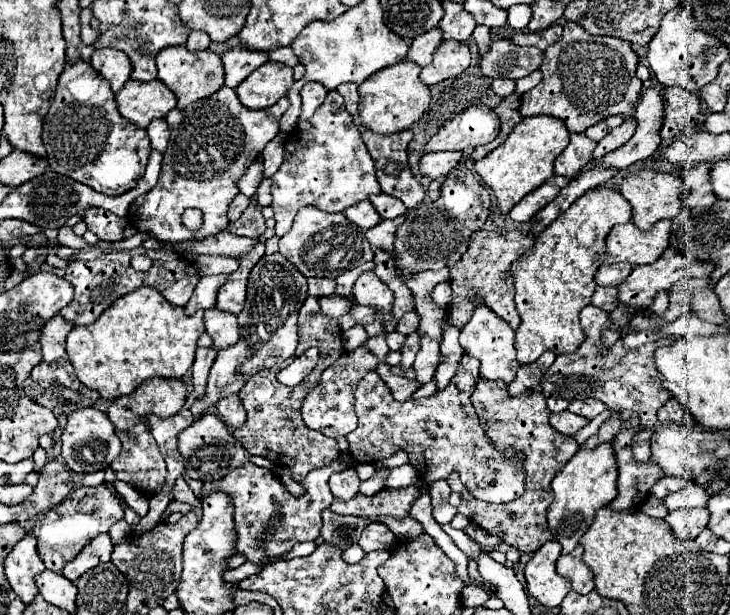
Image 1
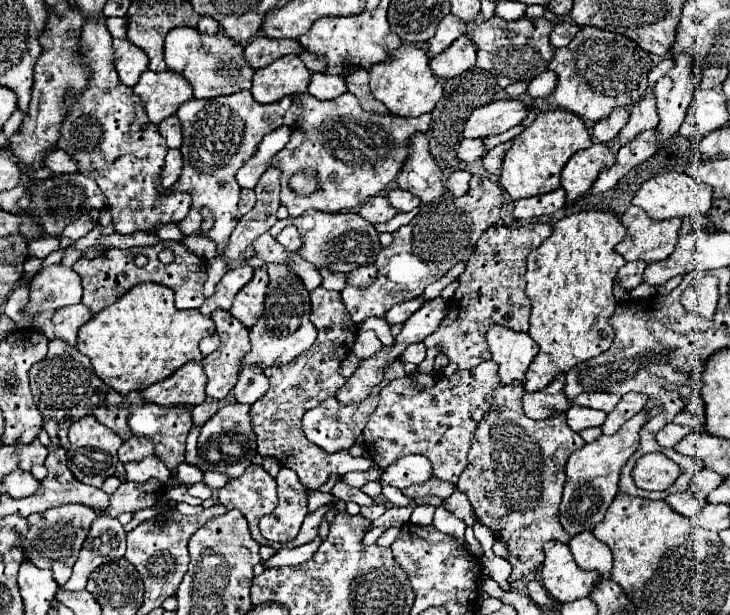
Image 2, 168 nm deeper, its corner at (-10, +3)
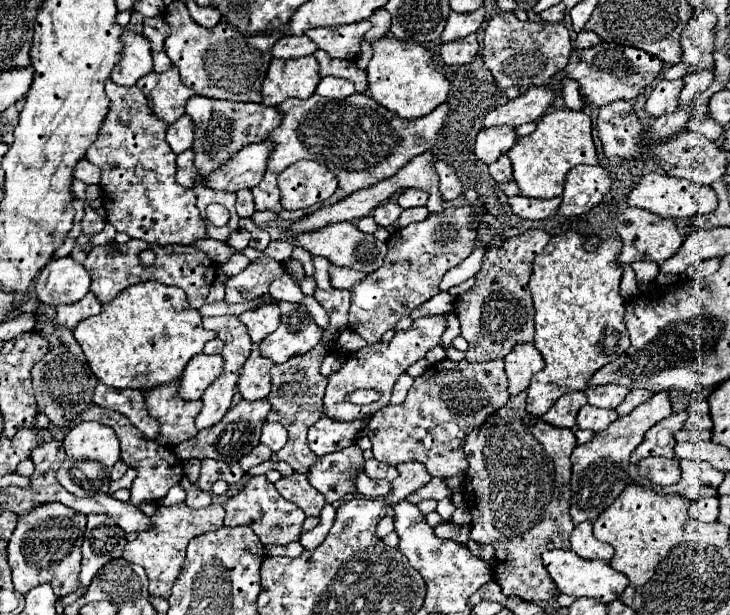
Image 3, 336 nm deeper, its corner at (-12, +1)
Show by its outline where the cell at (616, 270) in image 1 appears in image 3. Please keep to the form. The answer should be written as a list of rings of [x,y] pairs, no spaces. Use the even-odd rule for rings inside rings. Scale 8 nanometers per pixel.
[[[632,262],[630,266],[636,272],[638,284],[648,284],[648,282],[656,280],[656,276],[658,276],[658,264],[656,262]]]

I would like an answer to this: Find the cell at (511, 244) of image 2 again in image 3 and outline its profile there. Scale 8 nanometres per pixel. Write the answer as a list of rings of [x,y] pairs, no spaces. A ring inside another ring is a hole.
[[[532,228],[520,236],[506,238],[502,246],[486,248],[482,268],[474,276],[476,284],[454,300],[454,312],[460,320],[462,338],[468,342],[468,362],[488,362],[504,358],[514,344],[534,340],[534,306],[528,290],[532,260],[550,242],[550,232]]]

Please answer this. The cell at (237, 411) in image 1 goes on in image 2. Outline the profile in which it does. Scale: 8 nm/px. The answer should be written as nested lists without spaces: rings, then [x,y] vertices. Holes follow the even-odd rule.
[[[244,366],[240,376],[238,376],[238,384],[234,386],[234,396],[240,404],[254,404],[258,398],[262,398],[266,394],[268,382],[266,376],[262,372],[260,366]]]

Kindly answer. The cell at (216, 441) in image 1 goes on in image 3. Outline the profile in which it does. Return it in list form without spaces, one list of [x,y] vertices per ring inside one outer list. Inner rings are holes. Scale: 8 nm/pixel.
[[[242,400],[234,408],[226,412],[226,416],[212,428],[200,430],[192,440],[180,442],[174,446],[174,452],[178,458],[188,460],[188,458],[214,458],[214,460],[240,460],[244,454],[248,454],[254,446],[260,442],[260,430],[264,424],[264,416],[270,412],[270,404],[266,400],[256,400],[256,402],[246,402]]]

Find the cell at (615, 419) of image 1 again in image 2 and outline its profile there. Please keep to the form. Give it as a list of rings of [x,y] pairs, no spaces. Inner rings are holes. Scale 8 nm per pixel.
[[[630,392],[626,396],[622,396],[622,400],[618,402],[618,406],[608,414],[604,426],[602,426],[602,434],[614,434],[628,418],[632,418],[634,414],[638,414],[648,402],[646,394],[636,394]]]

